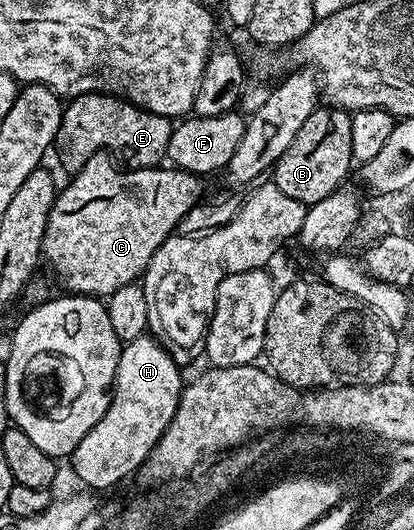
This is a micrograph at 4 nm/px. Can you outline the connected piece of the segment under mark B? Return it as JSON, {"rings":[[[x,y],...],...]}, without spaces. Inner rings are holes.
{"rings":[[[317,106],[306,118],[302,130],[294,134],[294,142],[286,146],[286,154],[278,158],[278,162],[270,169],[270,180],[282,190],[282,194],[296,199],[306,205],[322,202],[330,194],[341,191],[348,171],[354,168],[352,158],[352,139],[350,126],[352,118],[342,108],[331,106]]]}

